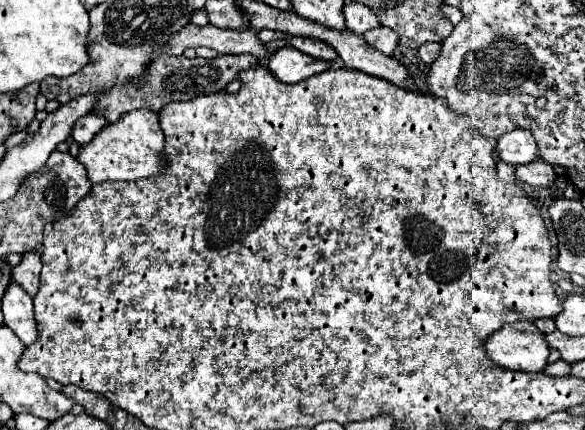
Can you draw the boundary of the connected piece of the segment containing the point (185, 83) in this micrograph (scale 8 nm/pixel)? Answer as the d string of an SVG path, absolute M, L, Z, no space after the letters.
M219 55L215 59L187 59L187 57L159 57L157 61L151 63L151 69L147 71L145 83L135 89L135 85L125 85L125 87L113 87L109 93L99 101L95 113L103 115L109 123L119 121L119 115L133 111L133 109L151 109L159 111L163 105L171 101L191 101L199 95L209 95L209 93L219 93L223 91L231 81L239 77L243 69L255 69L261 65L259 57L251 55Z

